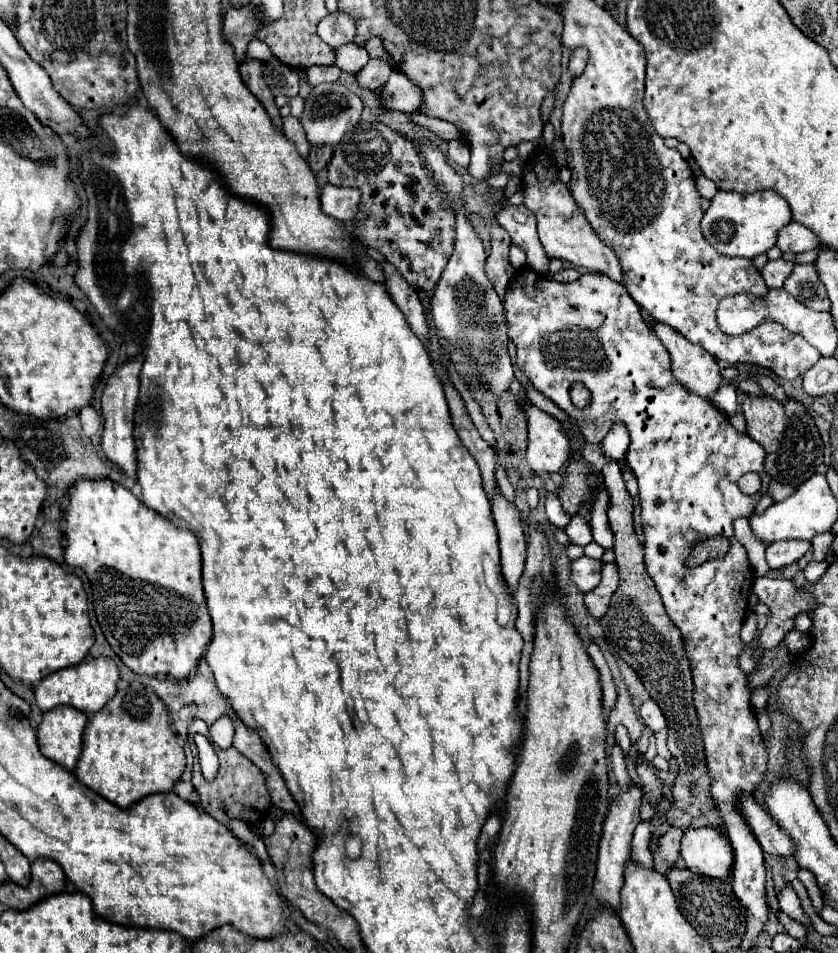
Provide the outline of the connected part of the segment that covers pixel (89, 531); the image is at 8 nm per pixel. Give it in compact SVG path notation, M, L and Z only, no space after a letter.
M111 479L77 481L69 489L65 521L67 545L63 559L71 567L81 567L91 581L95 617L111 649L139 675L165 673L175 679L187 679L211 639L211 617L203 597L201 557L195 535L173 527L167 519L145 507L127 487Z

